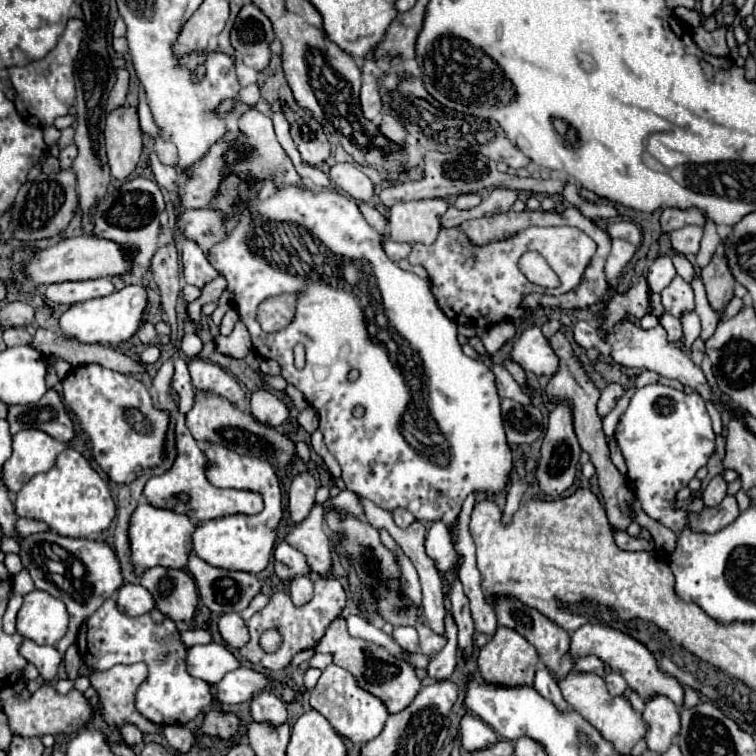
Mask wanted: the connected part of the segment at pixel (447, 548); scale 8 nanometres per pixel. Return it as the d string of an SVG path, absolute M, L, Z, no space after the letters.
M434 523L426 535L426 555L436 563L436 567L440 571L446 573L446 579L448 579L448 597L450 597L450 591L452 591L452 585L456 581L456 575L454 575L454 565L456 565L456 551L454 551L454 545L452 545L452 537L450 537L450 531L444 523Z

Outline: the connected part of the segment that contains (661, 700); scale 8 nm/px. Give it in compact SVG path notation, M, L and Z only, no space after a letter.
M662 695L652 697L646 703L646 709L642 713L648 731L646 731L646 743L648 749L654 753L666 753L672 745L672 739L676 733L680 733L680 715L676 705Z

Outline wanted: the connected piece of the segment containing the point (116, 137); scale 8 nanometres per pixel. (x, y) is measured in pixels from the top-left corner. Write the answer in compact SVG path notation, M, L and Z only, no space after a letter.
M122 105L106 117L106 153L112 177L126 179L138 165L142 153L142 131L132 105Z

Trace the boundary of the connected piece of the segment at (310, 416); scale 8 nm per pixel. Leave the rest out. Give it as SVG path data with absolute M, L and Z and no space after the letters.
M308 405L304 411L300 411L300 415L296 417L296 421L298 421L298 425L302 427L302 429L306 429L308 433L312 433L312 431L316 431L316 427L318 427L318 415L316 415L316 411Z

